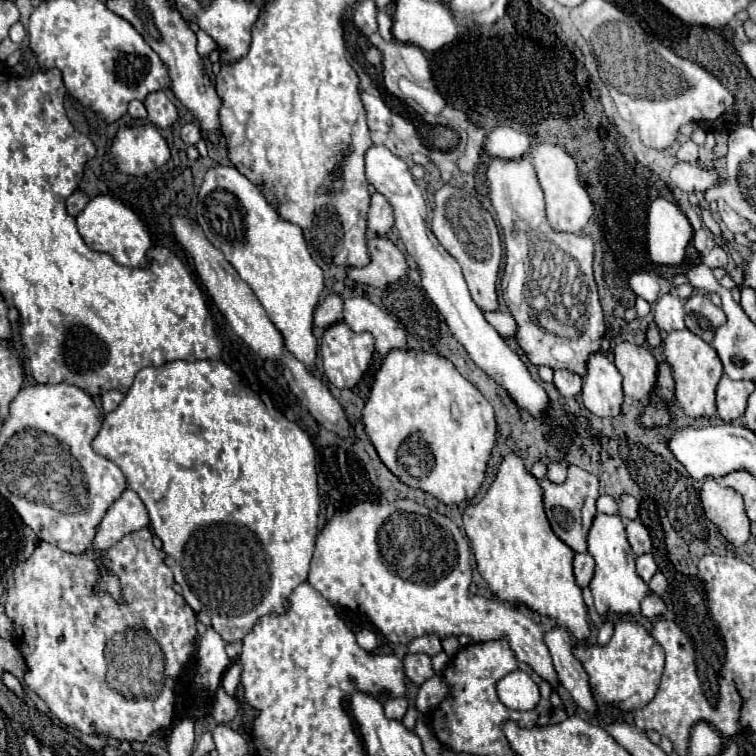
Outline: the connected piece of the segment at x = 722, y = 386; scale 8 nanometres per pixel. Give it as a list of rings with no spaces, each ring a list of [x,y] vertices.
[[[722,375],[716,387],[716,417],[724,423],[740,419],[746,409],[746,399],[754,391],[752,381],[732,381]]]

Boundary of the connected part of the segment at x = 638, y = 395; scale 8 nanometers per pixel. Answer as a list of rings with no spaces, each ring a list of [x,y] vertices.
[[[620,343],[614,349],[614,365],[624,377],[624,393],[636,401],[650,399],[654,391],[658,361],[648,349],[634,343]]]

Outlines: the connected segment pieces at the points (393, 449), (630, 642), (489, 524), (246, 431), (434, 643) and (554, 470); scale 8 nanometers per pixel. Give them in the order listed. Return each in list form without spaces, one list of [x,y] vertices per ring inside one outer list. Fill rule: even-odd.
[[[392,349],[370,385],[370,395],[362,409],[362,425],[380,461],[408,487],[422,489],[450,507],[478,495],[496,443],[496,417],[484,395],[446,357],[422,349]]]
[[[626,617],[618,619],[612,641],[606,647],[582,643],[574,647],[574,655],[590,675],[590,687],[594,689],[594,697],[600,705],[618,705],[630,713],[650,703],[656,695],[664,669],[664,653],[652,635],[636,621]]]
[[[518,455],[504,457],[488,493],[484,495],[484,499],[480,503],[466,507],[462,521],[464,521],[466,535],[472,543],[478,571],[500,601],[510,603],[514,607],[526,607],[540,617],[546,615],[546,617],[554,619],[558,625],[566,627],[578,641],[586,641],[590,637],[588,611],[586,611],[586,605],[582,599],[582,589],[578,587],[578,583],[572,575],[574,551],[552,533],[550,523],[544,513],[544,505],[542,505],[542,487],[538,485],[538,479],[534,479],[526,471],[524,461]]]
[[[222,359],[218,361],[170,361],[160,367],[144,367],[138,371],[130,391],[126,393],[120,407],[104,417],[102,429],[92,441],[92,447],[98,455],[116,463],[132,491],[138,493],[144,507],[150,515],[152,531],[162,539],[164,551],[168,553],[166,565],[172,569],[176,583],[182,589],[182,597],[196,613],[206,613],[212,619],[212,627],[222,635],[224,643],[242,643],[242,639],[254,629],[260,617],[264,615],[282,615],[290,607],[290,593],[306,581],[310,571],[310,559],[318,535],[318,475],[316,475],[316,453],[314,445],[296,423],[288,421],[272,403],[270,395],[264,391],[254,391],[246,379],[232,371]]]
[[[434,634],[418,637],[408,646],[408,653],[426,653],[430,657],[440,651],[443,651],[441,640]]]
[[[550,463],[548,471],[546,471],[546,477],[552,483],[564,483],[564,479],[566,479],[566,467],[562,463]]]

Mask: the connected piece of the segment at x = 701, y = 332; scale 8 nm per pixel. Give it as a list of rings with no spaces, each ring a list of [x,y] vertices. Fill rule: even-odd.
[[[694,293],[690,299],[686,299],[686,327],[706,343],[712,343],[716,329],[724,323],[724,311],[716,307],[708,295]]]

